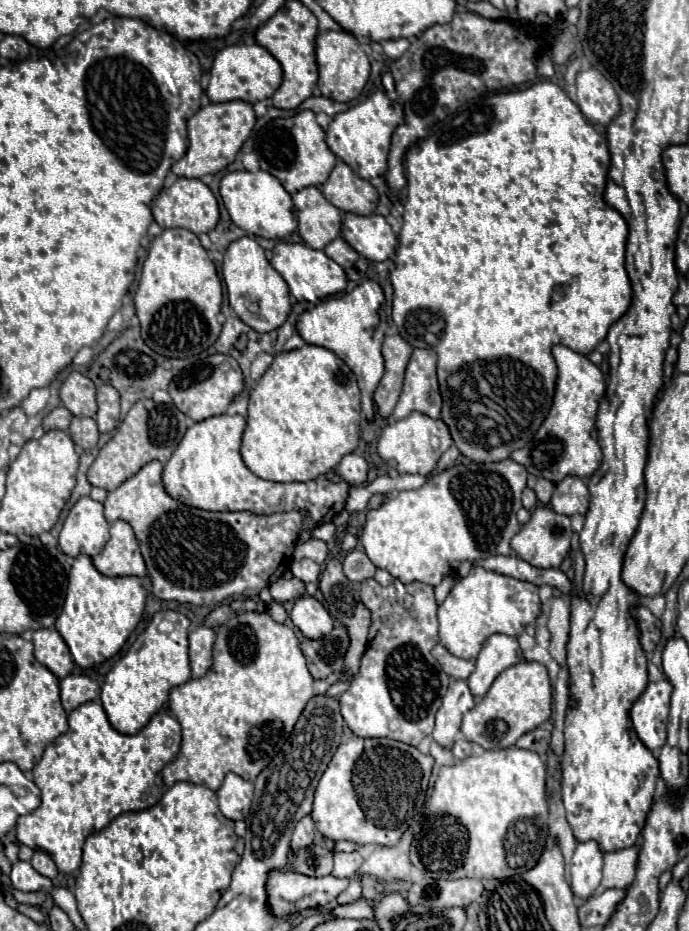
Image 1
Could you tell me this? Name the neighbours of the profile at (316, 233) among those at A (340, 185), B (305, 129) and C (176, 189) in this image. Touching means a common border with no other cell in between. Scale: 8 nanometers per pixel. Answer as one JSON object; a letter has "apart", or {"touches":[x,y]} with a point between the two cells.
{"A":{"touches":[329,201]},"B":{"touches":[305,187]},"C":"apart"}

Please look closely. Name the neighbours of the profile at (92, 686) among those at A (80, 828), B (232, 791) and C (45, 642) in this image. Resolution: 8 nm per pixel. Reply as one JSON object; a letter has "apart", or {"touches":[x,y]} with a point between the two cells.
{"A":{"touches":[81,704]},"B":"apart","C":{"touches":[67,675]}}

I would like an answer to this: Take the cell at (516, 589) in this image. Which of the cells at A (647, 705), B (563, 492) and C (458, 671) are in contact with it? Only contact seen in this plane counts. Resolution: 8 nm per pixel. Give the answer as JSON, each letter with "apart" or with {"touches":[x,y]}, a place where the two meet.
{"A":"apart","B":"apart","C":{"touches":[453,653]}}

